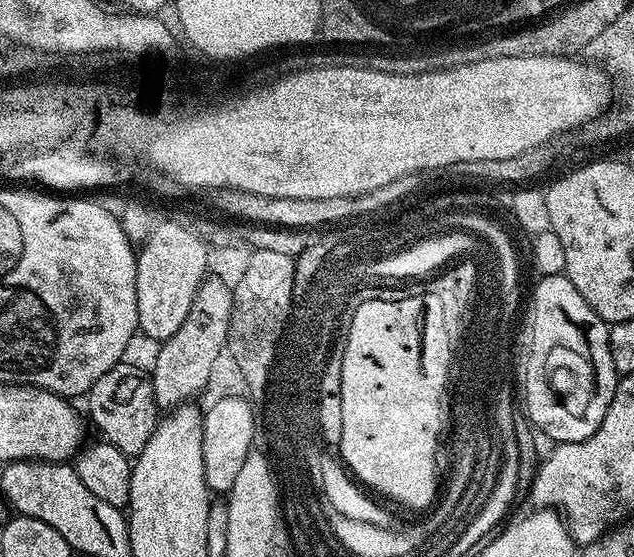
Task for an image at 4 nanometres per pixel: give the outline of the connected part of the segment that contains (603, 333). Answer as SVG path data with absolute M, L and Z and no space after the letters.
M566 274L536 279L531 292L531 345L527 348L527 369L523 372L523 400L531 423L551 442L582 442L601 426L609 402L613 402L617 373L613 354L609 354L608 323L591 309L589 302L577 294L577 286Z

